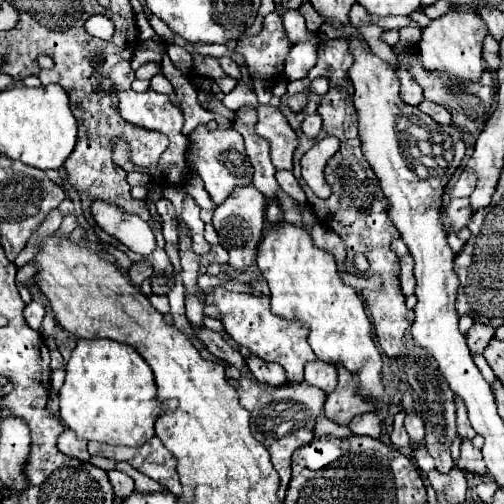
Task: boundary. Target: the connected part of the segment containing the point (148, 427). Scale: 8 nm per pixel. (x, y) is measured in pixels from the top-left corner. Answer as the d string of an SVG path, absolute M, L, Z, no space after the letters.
M79 340L59 392L61 420L79 440L137 448L155 434L155 418L161 412L155 386L149 364L131 346L113 340Z

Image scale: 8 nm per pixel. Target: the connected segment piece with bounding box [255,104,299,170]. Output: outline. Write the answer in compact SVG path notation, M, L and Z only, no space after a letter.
M267 104L257 106L259 122L257 122L257 134L269 140L271 144L271 162L275 170L291 170L293 168L293 152L297 148L297 134L289 126L287 118L281 114L279 108Z

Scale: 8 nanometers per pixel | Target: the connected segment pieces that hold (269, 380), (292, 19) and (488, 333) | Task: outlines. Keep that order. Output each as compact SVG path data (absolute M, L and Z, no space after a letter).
M251 354L249 358L245 358L245 364L247 364L247 368L251 370L251 374L253 374L257 380L261 380L263 384L281 386L281 384L287 382L283 368L281 368L279 364L275 364L275 362L265 362L265 360L261 360L259 356L253 356L253 354Z
M287 10L283 14L283 26L285 26L287 36L293 44L297 44L297 40L305 40L305 36L309 36L309 30L305 26L305 18L299 10Z
M475 322L467 334L467 346L471 352L483 352L493 336L495 336L495 328L489 328L485 324Z

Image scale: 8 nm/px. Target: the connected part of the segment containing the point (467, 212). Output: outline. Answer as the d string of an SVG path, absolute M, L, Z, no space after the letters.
M453 198L451 204L445 208L445 222L455 230L461 230L463 226L467 226L471 216L473 216L473 210L469 204L469 198Z

